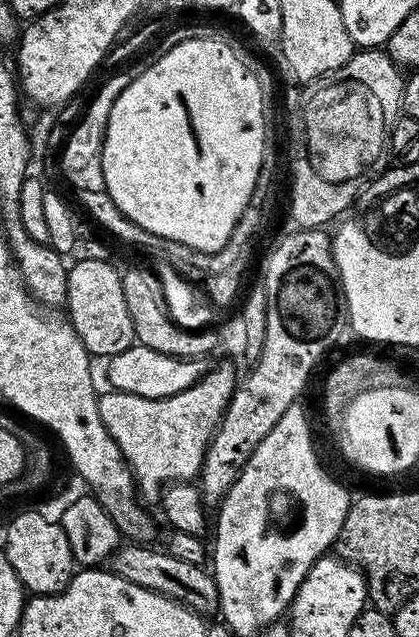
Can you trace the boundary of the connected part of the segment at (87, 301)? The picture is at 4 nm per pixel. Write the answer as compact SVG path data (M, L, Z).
M85 258L70 265L67 273L67 318L90 355L102 354L108 360L134 345L131 312L123 300L122 271L101 258Z

